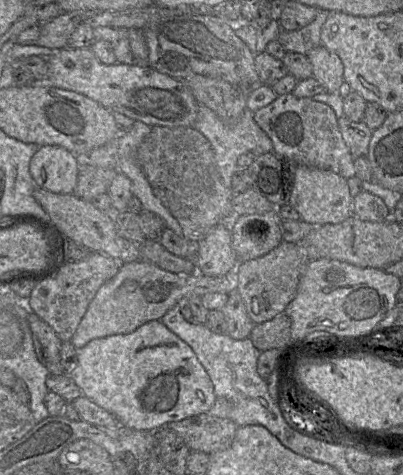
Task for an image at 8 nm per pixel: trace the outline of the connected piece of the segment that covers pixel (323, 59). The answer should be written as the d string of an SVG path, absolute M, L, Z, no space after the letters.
M323 45L314 48L307 54L313 75L325 88L326 92L339 92L344 83L344 67L341 59L336 53L330 51Z

